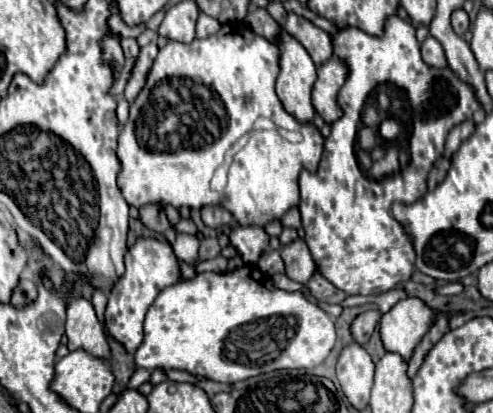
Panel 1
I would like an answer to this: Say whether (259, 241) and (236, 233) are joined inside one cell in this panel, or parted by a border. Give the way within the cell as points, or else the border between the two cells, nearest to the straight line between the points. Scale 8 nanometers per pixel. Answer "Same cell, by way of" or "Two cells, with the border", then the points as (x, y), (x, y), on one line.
Same cell, by way of (248, 237)

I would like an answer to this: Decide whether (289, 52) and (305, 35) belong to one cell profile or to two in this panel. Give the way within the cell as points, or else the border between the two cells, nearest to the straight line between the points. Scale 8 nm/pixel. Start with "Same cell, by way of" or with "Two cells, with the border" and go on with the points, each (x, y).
Two cells, with the border (281, 30), (294, 37), (308, 51), (317, 68)

